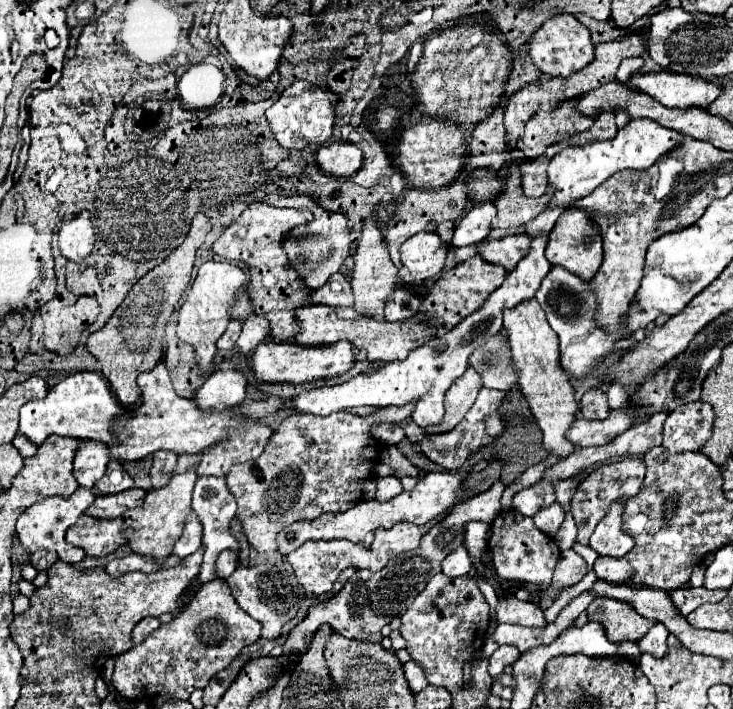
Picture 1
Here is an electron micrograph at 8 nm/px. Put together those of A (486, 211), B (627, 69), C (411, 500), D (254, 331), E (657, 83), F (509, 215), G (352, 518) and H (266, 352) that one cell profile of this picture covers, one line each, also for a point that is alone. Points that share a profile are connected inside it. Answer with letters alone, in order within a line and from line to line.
A
B
C G
D
E
F
H

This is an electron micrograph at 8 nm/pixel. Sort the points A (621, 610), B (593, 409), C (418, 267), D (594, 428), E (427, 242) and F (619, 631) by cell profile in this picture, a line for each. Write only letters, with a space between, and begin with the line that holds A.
A F
B
C E
D

